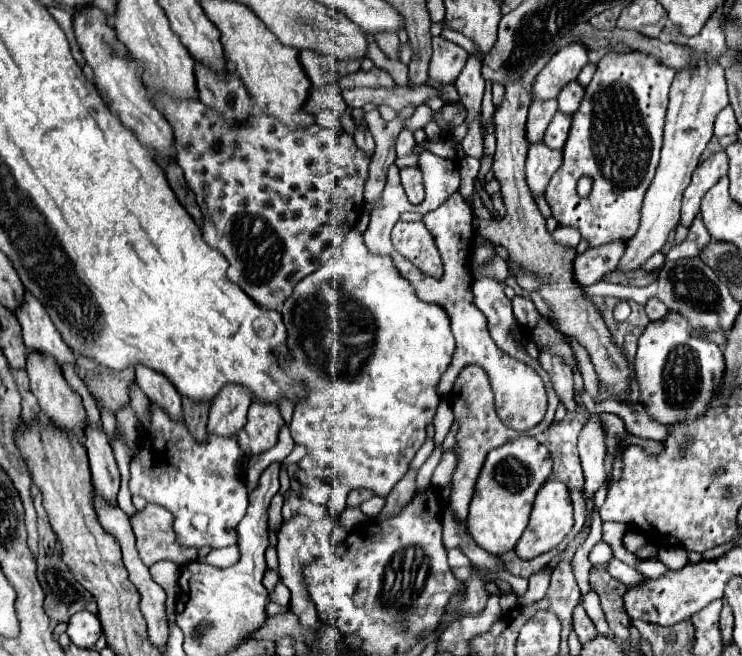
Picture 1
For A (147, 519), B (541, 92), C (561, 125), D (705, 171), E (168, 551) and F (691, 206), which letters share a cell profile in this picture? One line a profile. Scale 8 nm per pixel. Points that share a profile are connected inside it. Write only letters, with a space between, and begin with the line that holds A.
A E
B
C
D F

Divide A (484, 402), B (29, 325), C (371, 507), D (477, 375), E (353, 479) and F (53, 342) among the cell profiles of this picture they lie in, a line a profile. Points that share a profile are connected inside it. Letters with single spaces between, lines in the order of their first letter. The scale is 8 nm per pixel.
A D
B F
C
E

